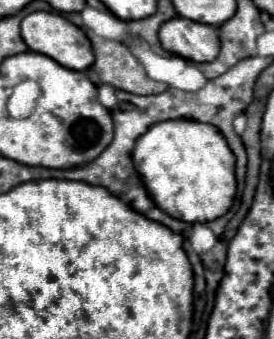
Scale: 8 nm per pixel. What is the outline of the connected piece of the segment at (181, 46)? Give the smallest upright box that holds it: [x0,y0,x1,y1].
[159,18,219,62]

